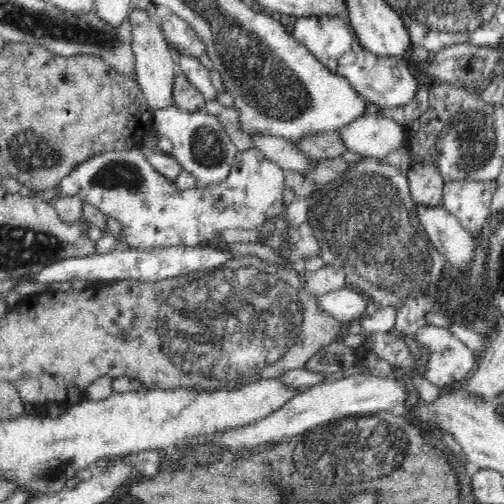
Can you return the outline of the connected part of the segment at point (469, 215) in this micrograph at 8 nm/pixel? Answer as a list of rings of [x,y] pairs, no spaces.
[[[450,180],[443,186],[444,208],[473,236],[482,232],[489,216],[496,180]]]

